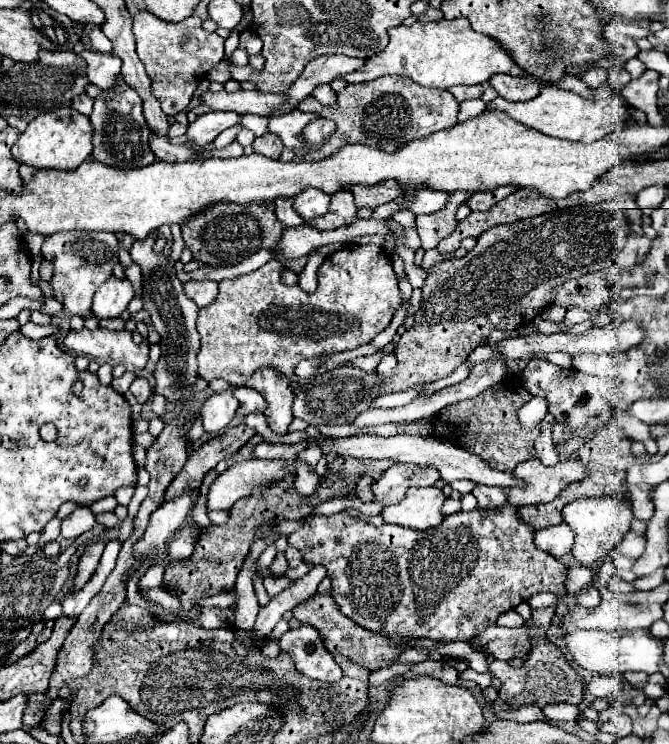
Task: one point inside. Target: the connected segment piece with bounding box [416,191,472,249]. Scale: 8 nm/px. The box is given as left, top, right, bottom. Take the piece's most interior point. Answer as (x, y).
(431, 228)

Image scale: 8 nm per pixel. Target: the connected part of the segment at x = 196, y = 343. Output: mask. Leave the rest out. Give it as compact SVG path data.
M154 231L146 239L136 239L134 245L130 247L130 255L132 255L132 261L142 267L144 311L150 313L152 325L156 333L160 335L162 357L154 369L154 377L156 377L154 393L164 395L166 401L178 409L180 405L192 401L190 387L196 383L196 377L198 377L198 359L196 359L200 351L200 335L196 331L198 307L192 299L186 297L182 281L178 279L178 273L176 273L176 261L172 261L170 253L154 251L154 243L158 235L160 233Z

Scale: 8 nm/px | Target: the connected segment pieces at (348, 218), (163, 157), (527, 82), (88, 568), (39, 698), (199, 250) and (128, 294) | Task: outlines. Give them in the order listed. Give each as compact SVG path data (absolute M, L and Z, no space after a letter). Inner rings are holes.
M336 191L330 201L330 209L326 215L316 217L310 221L310 225L318 231L330 231L344 225L350 225L356 221L356 205L350 191Z
M150 139L150 147L154 151L154 155L158 155L160 161L166 163L176 163L176 161L194 161L198 159L198 153L192 149L186 149L182 145L172 145L168 139Z
M494 75L490 79L490 85L508 101L528 101L534 99L542 85L540 79L534 77L510 77L510 75Z
M98 541L98 543L90 543L90 549L88 549L88 553L80 559L80 565L78 565L78 575L76 575L76 583L74 583L74 589L68 593L68 595L72 595L74 591L78 591L78 589L82 589L84 587L84 583L92 577L92 573L96 571L96 565L98 565L98 561L100 561L100 555L102 555L102 551L104 551L104 541Z
M28 693L28 707L24 711L24 725L40 725L42 719L46 717L46 693Z
M274 201L250 203L250 205L223 202L214 204L212 209L208 207L182 223L184 243L186 247L192 249L196 261L202 261L210 267L240 263L254 251L272 249L280 243L286 225L278 221L274 209L276 209Z
M112 275L98 287L92 301L92 313L100 319L114 319L128 307L134 297L136 293L132 289L132 283L128 279L118 279Z

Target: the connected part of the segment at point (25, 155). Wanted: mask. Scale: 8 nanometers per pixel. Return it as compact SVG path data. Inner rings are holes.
M60 107L34 117L26 131L12 145L12 155L20 163L28 163L36 169L76 169L92 153L92 123L86 115L72 107Z

